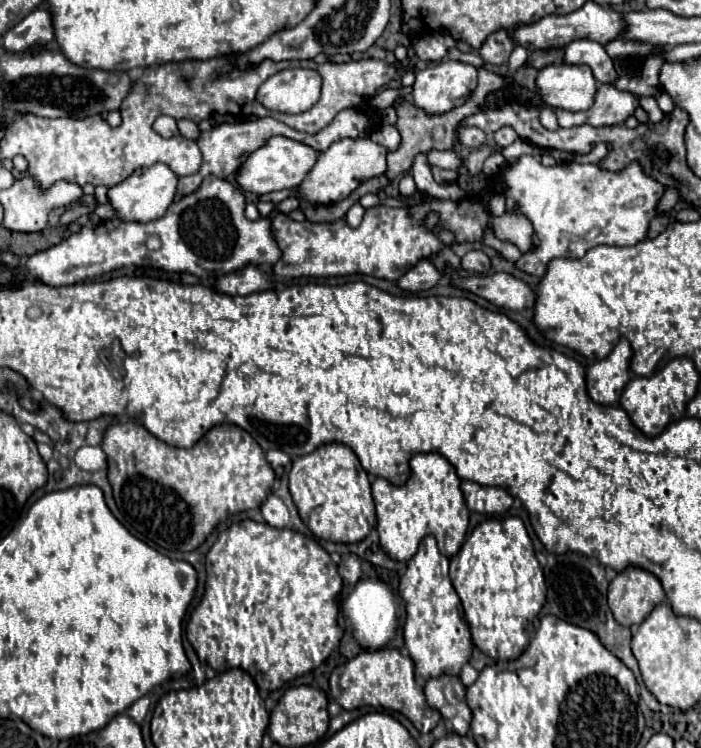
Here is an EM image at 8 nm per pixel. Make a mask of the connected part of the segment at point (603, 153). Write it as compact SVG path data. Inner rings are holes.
M604 143L596 144L591 152L586 155L575 156L575 161L579 163L592 163L599 164L599 162L605 158L608 154L607 145Z

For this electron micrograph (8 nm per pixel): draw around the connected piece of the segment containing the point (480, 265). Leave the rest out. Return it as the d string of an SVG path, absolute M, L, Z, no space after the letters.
M471 250L461 258L461 268L469 274L485 274L491 268L491 262L481 250Z

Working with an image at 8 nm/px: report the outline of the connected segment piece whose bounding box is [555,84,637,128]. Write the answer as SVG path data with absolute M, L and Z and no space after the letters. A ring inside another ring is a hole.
M599 86L595 104L589 110L583 112L567 112L567 110L555 110L559 126L561 128L571 128L571 126L581 126L581 124L591 124L591 126L613 126L613 124L623 124L633 110L637 108L637 98L631 92L617 90L615 86Z

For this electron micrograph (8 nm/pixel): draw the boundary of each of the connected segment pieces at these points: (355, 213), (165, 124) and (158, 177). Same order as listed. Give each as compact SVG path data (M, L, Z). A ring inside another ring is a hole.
M355 204L355 206L351 206L351 208L349 208L349 212L347 212L345 220L347 220L347 224L351 224L351 228L357 228L357 226L361 224L363 214L365 214L365 208L363 208L361 204Z
M159 116L159 118L153 122L153 130L155 130L157 134L161 134L163 138L179 136L177 120L175 120L175 118L171 118L171 116Z
M153 164L149 168L137 168L121 184L107 190L107 200L115 208L115 218L123 222L151 222L161 218L173 202L177 176L165 164Z

